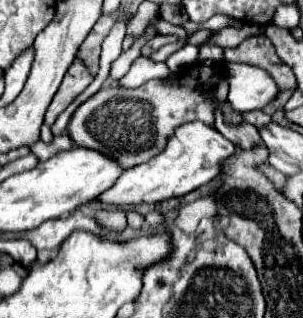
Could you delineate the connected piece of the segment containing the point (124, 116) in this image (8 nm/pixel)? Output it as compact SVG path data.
M192 64L182 70L178 82L150 80L142 84L142 88L118 88L118 82L112 82L106 88L100 88L94 96L90 96L82 106L76 108L68 122L68 136L74 146L98 150L104 156L110 156L120 164L122 170L142 164L162 148L166 148L166 140L174 136L174 130L188 122L204 122L214 126L216 108L220 106L222 116L230 120L230 124L242 124L242 114L234 112L228 102L220 102L216 98L216 86L220 82L220 66L206 68L206 64Z

